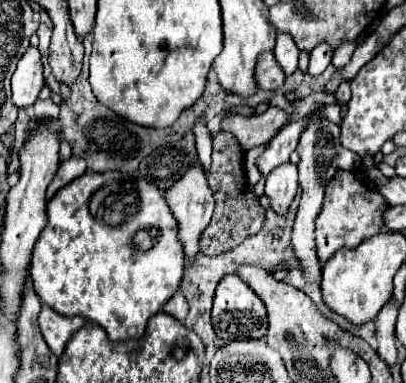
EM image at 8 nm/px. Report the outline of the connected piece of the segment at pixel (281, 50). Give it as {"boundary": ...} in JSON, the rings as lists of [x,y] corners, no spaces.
{"boundary":[[[278,33],[274,55],[276,55],[278,63],[282,65],[282,69],[286,71],[286,75],[296,71],[296,67],[298,67],[298,53],[300,51],[298,51],[292,35],[290,33]]]}

